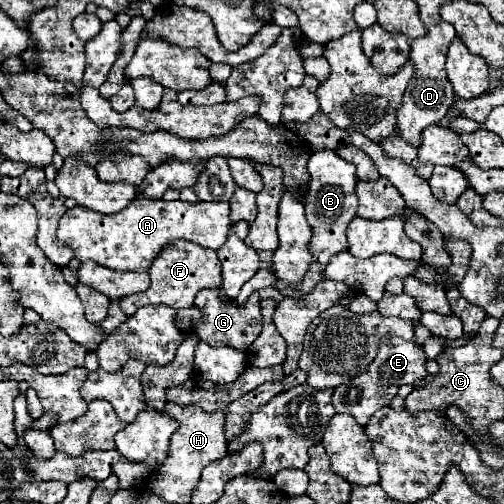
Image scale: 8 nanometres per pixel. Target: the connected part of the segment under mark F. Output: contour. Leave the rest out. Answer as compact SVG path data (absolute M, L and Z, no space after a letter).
M175 240L171 244L167 244L163 248L163 252L159 252L153 260L153 264L149 266L149 278L151 278L151 286L145 292L139 294L131 294L127 298L121 298L121 310L125 316L133 316L137 312L137 308L141 306L157 306L157 304L165 304L171 306L175 310L181 308L191 308L195 294L203 288L219 288L221 286L221 266L219 266L219 258L215 250L207 250L201 248L193 242L185 242L185 240Z

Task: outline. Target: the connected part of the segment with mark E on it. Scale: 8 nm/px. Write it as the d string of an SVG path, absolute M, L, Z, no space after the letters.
M399 336L385 338L383 342L379 342L379 350L377 350L377 356L371 362L371 366L367 366L367 370L363 374L355 376L351 382L335 388L335 392L333 392L335 410L351 414L359 426L365 426L379 408L391 404L391 400L397 396L399 386L413 384L415 380L421 380L428 375L425 369L426 361L427 357L419 344L407 342Z

